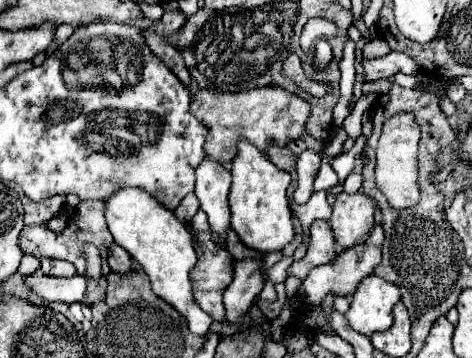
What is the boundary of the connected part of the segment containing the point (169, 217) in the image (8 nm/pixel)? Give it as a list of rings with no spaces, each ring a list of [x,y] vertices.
[[[120,188],[104,202],[104,206],[106,222],[114,236],[114,242],[122,246],[150,276],[156,296],[172,304],[188,320],[188,330],[192,334],[206,336],[212,318],[200,310],[192,296],[190,270],[196,264],[196,252],[188,228],[174,216],[172,210],[162,208],[156,198],[142,188]]]

